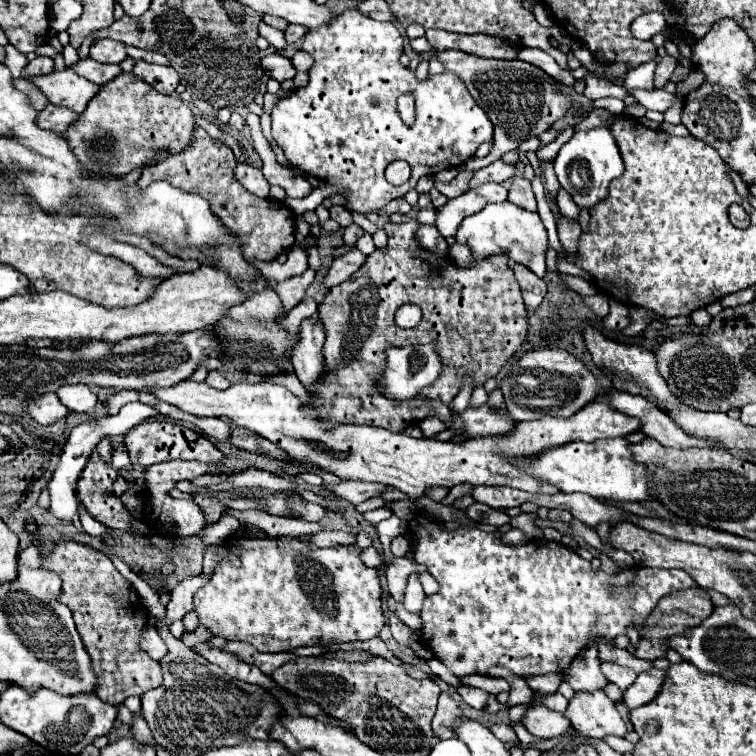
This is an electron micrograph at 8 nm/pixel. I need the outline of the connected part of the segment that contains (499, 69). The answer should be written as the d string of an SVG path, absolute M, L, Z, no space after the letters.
M444 51L444 53L438 53L436 59L444 65L446 71L452 71L458 79L464 81L470 95L476 99L476 103L484 109L484 113L494 125L492 153L484 159L474 159L462 165L464 169L476 171L480 167L486 167L488 163L494 163L506 151L514 151L520 147L520 143L544 133L554 121L558 121L572 107L570 97L566 93L556 91L552 77L526 61L482 59L462 51Z

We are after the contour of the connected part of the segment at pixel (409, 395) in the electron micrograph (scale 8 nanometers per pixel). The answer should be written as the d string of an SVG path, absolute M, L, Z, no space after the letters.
M434 343L414 345L386 351L386 371L378 383L378 389L390 399L414 399L418 391L432 385L442 371L442 361L436 355Z

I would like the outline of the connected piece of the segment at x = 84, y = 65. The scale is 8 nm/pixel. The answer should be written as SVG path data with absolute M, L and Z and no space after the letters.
M82 59L82 61L74 63L70 69L76 75L80 75L80 77L84 77L96 85L104 85L110 79L114 79L118 73L122 73L122 69L118 65L104 65L104 63L92 61L92 59Z

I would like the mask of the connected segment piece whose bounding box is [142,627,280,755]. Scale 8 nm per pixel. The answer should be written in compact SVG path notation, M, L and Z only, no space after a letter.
M168 627L160 629L160 637L164 639L164 643L170 649L168 655L160 661L164 679L162 679L160 687L142 695L142 713L150 725L154 739L158 741L158 745L172 751L174 755L178 755L178 753L204 755L208 749L230 747L230 745L242 743L246 735L252 739L262 739L262 741L268 739L268 729L278 721L278 715L280 715L280 707L272 693L268 693L266 689L258 687L258 685L242 683L236 679L232 681L232 677L228 677L218 665L204 661L202 655L190 651L180 639L174 639L170 635Z

